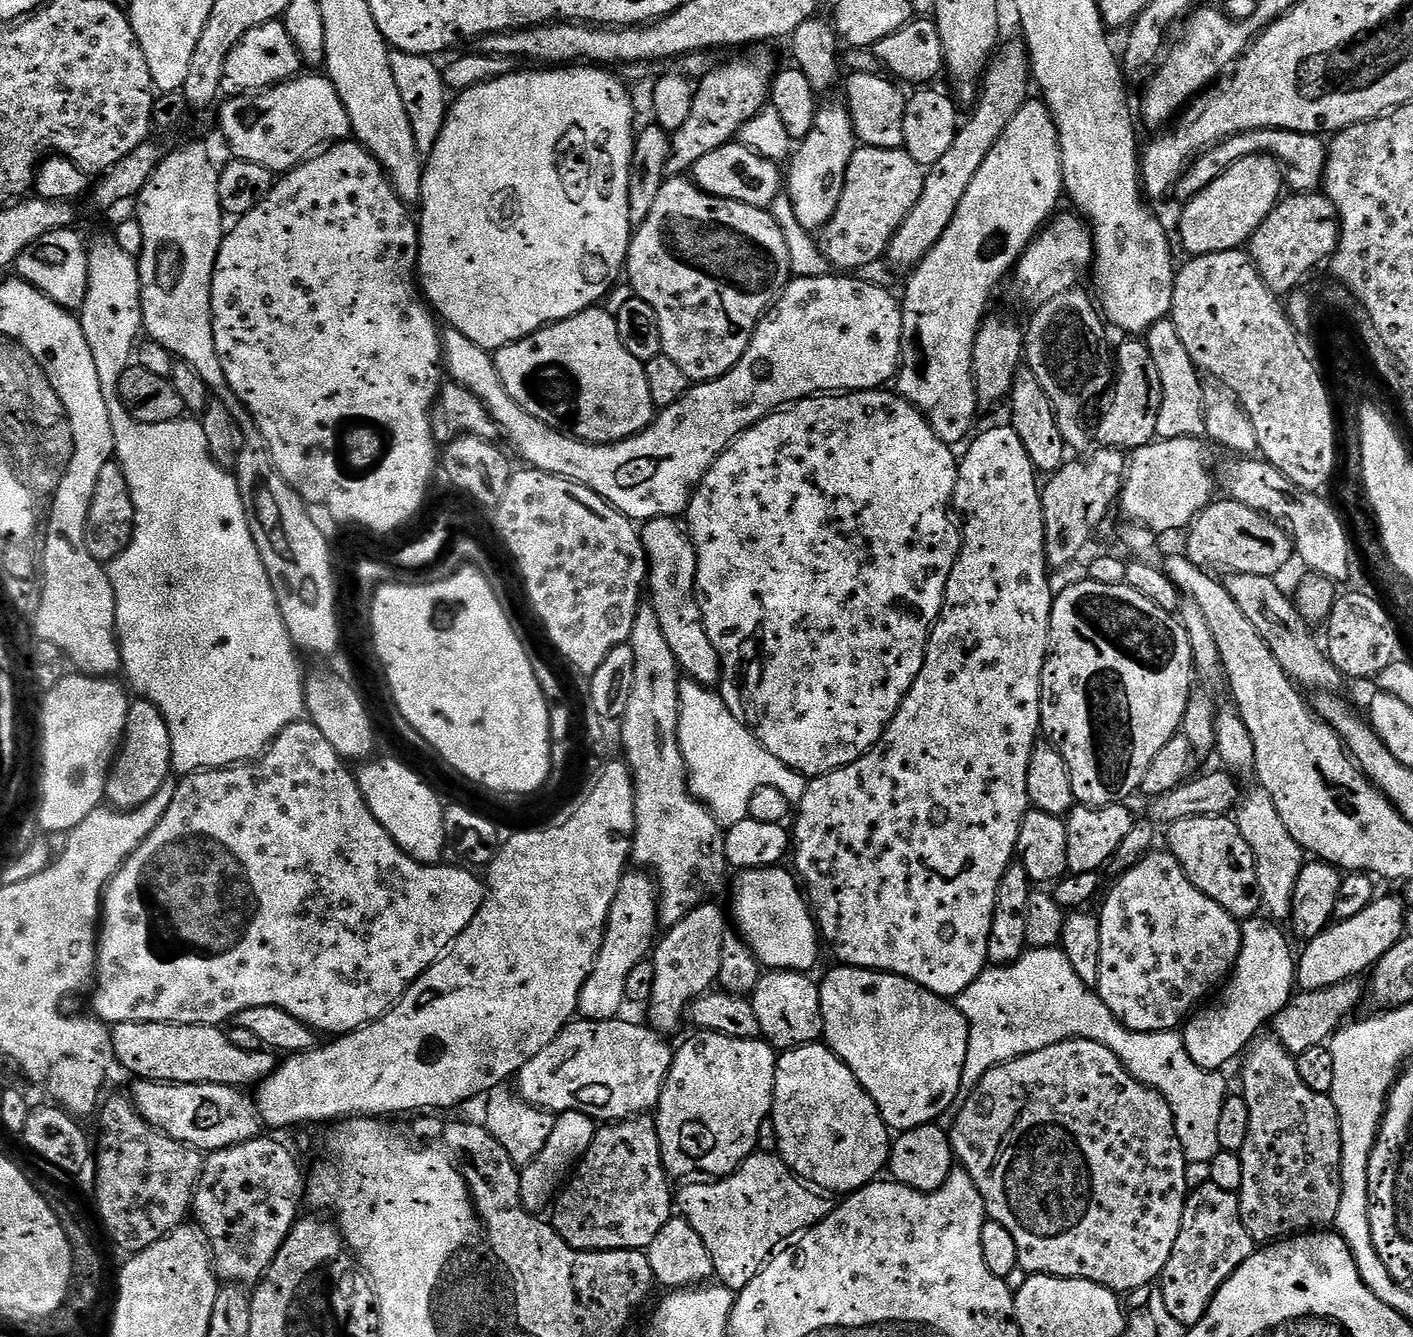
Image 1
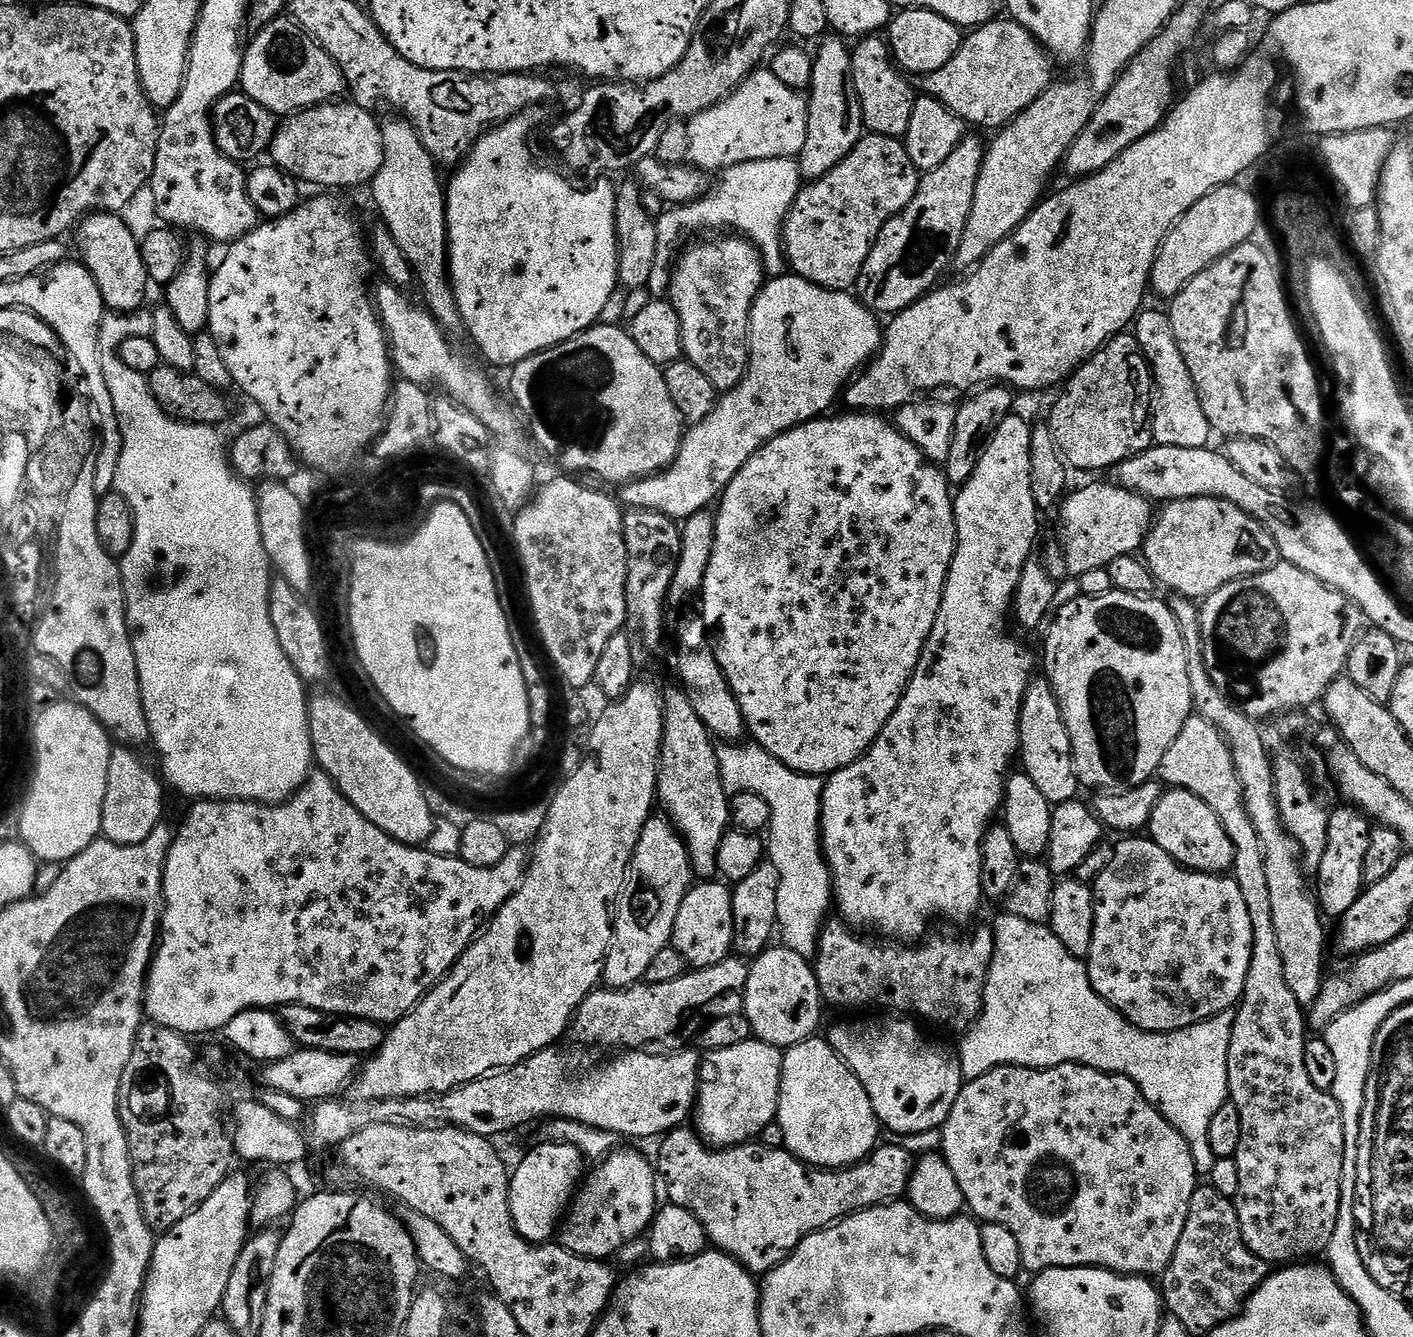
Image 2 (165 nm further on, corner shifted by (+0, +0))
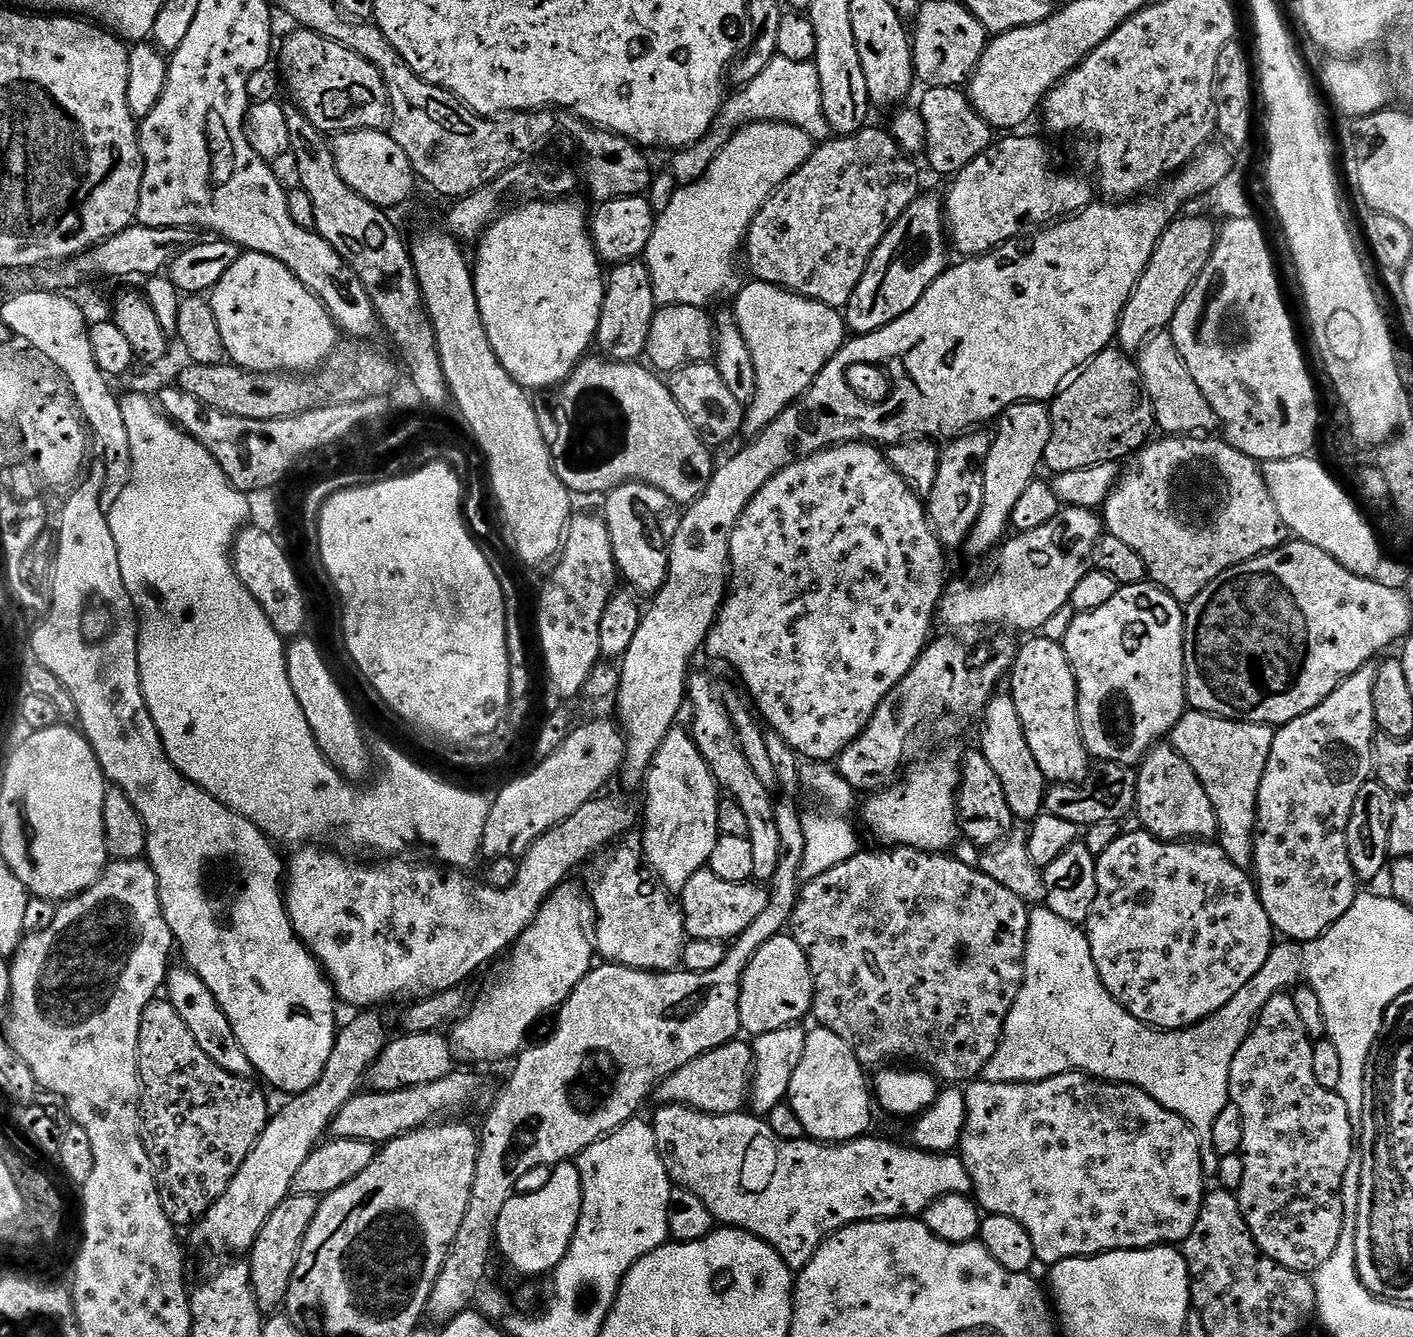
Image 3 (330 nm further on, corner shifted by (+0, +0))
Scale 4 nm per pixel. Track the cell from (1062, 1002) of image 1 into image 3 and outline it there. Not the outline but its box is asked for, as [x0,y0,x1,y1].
[983,906,1135,1084]

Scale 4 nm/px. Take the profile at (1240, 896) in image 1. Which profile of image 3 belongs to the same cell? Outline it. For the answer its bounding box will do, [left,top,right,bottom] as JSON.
[1135,746,1218,842]

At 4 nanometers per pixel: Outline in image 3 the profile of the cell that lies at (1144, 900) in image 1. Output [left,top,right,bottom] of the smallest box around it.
[1086,830,1274,1032]

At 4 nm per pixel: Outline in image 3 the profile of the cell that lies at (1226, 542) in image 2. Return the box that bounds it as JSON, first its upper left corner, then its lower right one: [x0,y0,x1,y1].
[1102,438,1286,602]

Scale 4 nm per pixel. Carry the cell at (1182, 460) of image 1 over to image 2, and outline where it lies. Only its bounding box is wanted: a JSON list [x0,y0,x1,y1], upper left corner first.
[1059,482,1154,578]

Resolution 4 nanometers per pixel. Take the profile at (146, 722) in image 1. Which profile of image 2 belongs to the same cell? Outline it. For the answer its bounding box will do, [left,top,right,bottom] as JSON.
[100,746,164,845]

